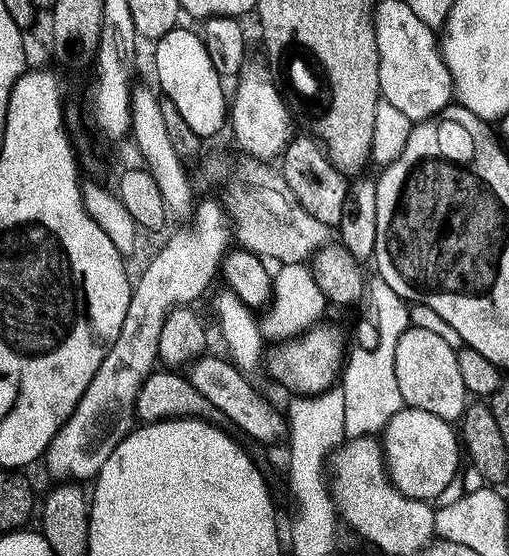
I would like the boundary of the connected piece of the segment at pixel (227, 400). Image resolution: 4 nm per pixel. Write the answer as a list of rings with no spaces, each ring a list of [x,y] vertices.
[[[204,355],[190,362],[185,376],[224,417],[227,416],[241,432],[263,445],[271,445],[274,441],[283,441],[288,436],[288,421],[282,412],[279,413],[265,401],[261,394],[250,385],[248,378],[236,368],[234,362],[226,356],[211,357]]]

